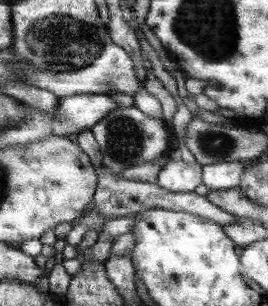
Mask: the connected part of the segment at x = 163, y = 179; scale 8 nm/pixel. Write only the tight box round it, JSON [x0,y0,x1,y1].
[156,158,203,193]

